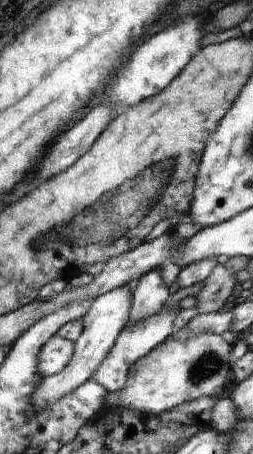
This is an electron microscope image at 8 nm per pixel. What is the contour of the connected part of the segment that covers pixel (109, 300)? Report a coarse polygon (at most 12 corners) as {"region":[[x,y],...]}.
{"region":[[134,286],[100,295],[63,373],[33,394],[51,408],[93,377],[128,326]]}

